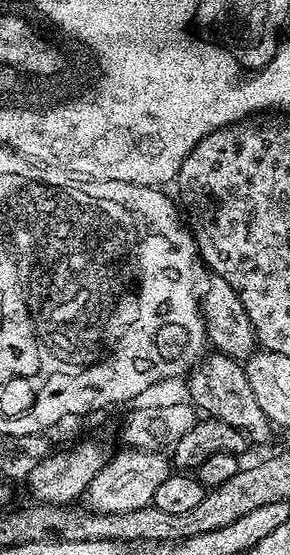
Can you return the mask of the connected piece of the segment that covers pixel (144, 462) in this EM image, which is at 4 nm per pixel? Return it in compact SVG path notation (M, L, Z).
M124 450L110 455L109 461L84 493L84 499L89 499L88 507L103 514L127 514L140 508L148 508L153 503L155 492L165 479L171 475L171 460L164 451L142 452L140 450Z

